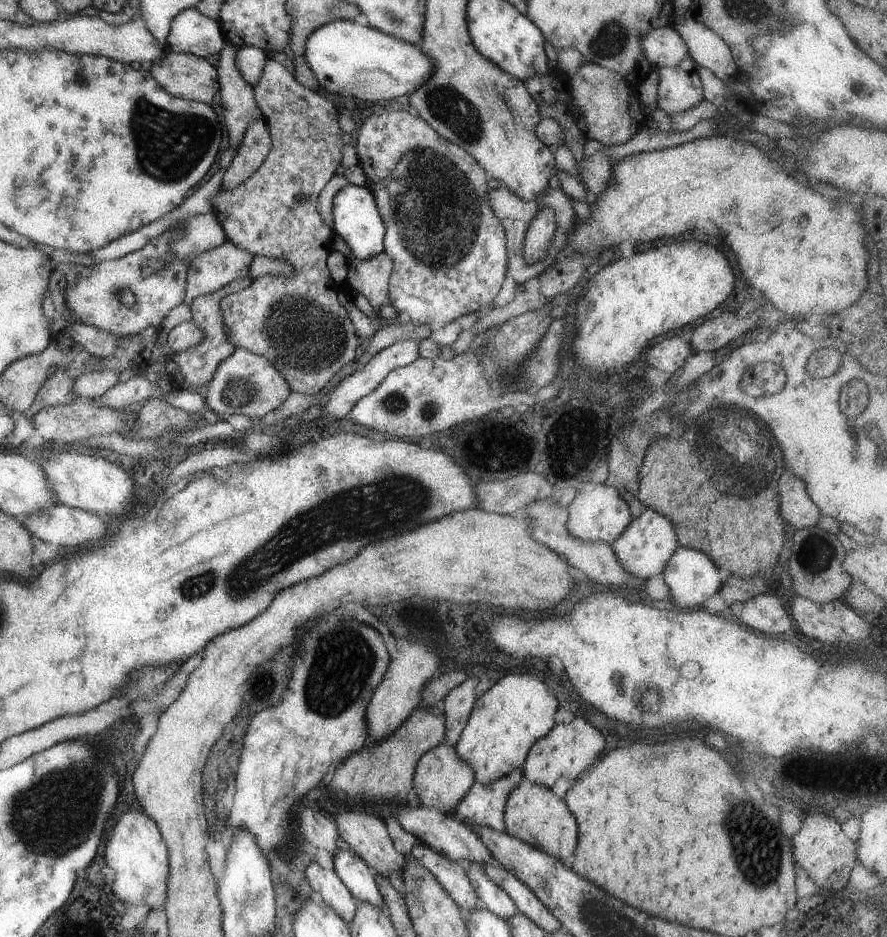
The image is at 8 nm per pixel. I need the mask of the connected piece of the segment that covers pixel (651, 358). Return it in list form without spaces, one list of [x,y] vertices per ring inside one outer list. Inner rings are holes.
[[[685,337],[665,338],[652,344],[645,354],[648,368],[653,367],[672,374],[680,370],[685,358],[690,356],[689,348],[690,344]]]

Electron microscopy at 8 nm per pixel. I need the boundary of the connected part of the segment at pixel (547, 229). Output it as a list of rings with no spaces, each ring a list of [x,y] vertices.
[[[531,222],[529,224],[521,250],[521,256],[523,256],[525,264],[539,262],[547,256],[549,246],[552,246],[553,234],[555,234],[553,226],[556,226],[556,222],[543,222],[543,224]]]

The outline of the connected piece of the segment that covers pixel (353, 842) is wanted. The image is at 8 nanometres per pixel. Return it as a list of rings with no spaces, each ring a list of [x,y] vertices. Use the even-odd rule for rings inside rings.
[[[350,808],[347,812],[331,815],[330,818],[335,824],[335,830],[337,830],[339,837],[349,845],[349,849],[353,850],[373,872],[377,872],[377,874],[381,874],[387,879],[393,874],[401,877],[401,870],[403,870],[406,856],[401,856],[393,847],[391,838],[387,833],[386,824],[375,818],[375,816],[366,814],[365,810],[359,808]]]

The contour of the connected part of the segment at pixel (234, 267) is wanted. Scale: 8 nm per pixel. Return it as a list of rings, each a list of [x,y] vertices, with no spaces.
[[[228,239],[198,254],[186,271],[183,303],[190,306],[193,298],[212,294],[234,279],[245,278],[251,260],[253,255],[237,248]]]

